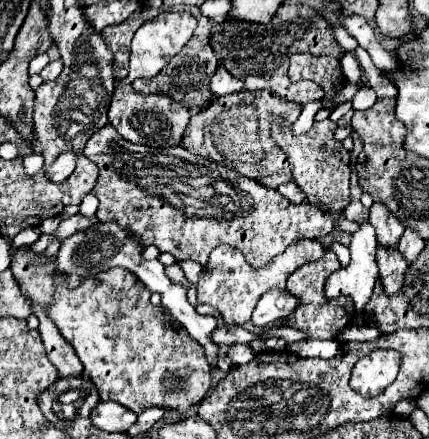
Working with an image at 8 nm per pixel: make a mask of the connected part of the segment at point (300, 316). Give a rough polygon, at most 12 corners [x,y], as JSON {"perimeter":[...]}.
{"perimeter":[[332,251],[288,277],[298,307],[280,323],[306,339],[336,339],[352,321],[352,297],[328,299]]}

